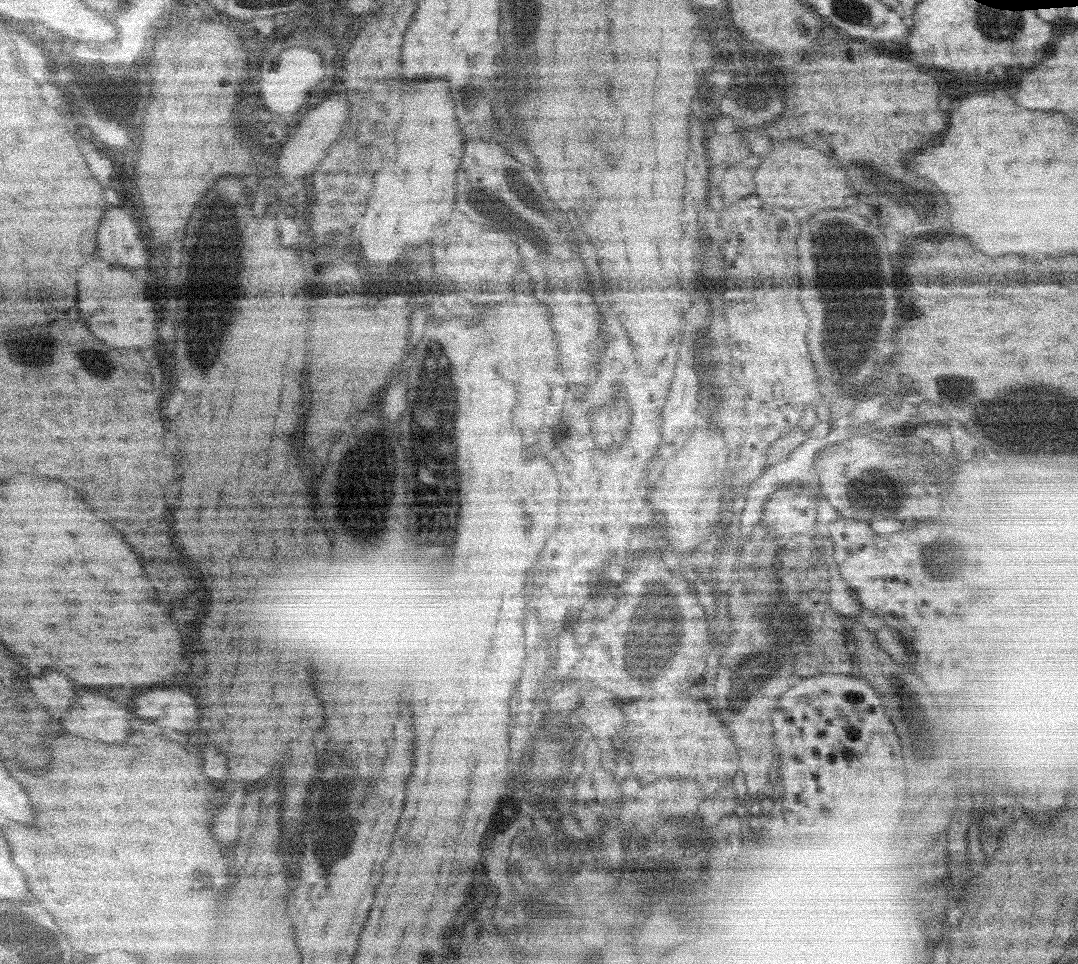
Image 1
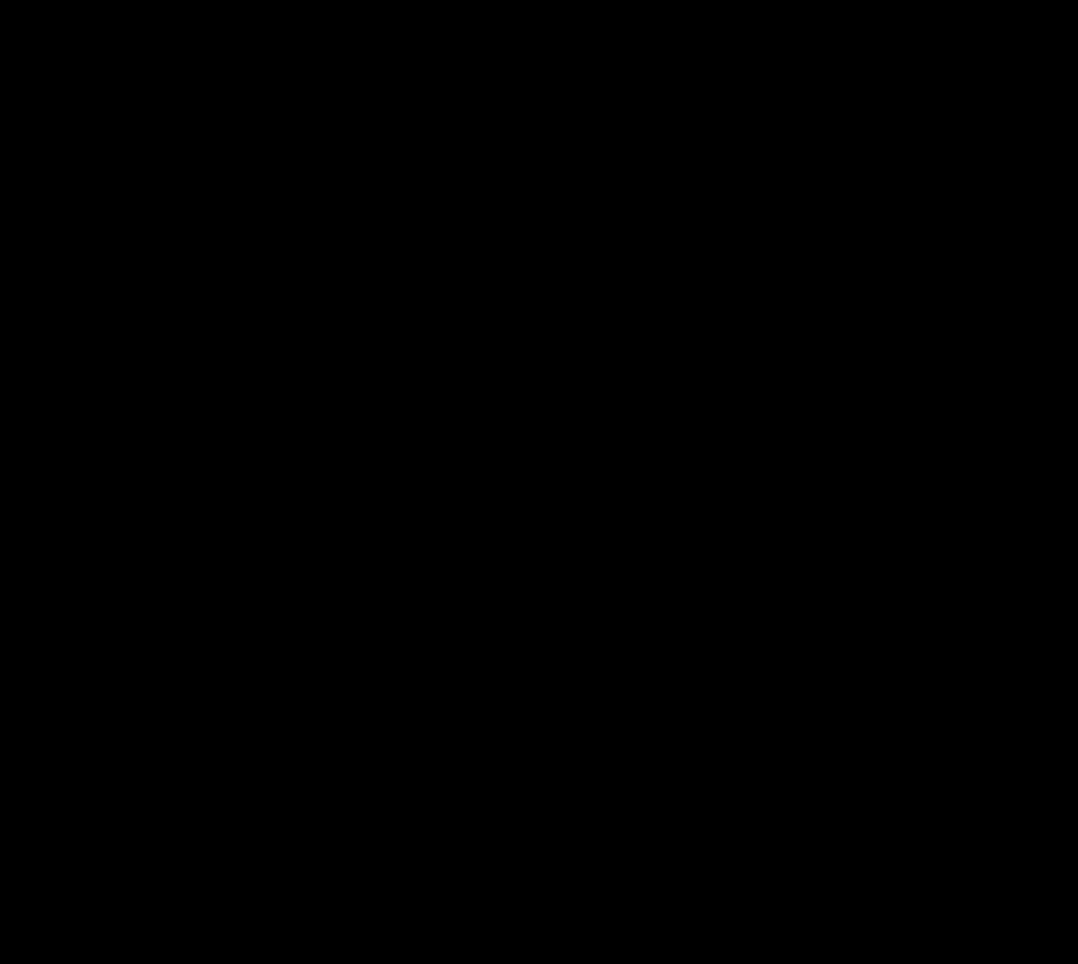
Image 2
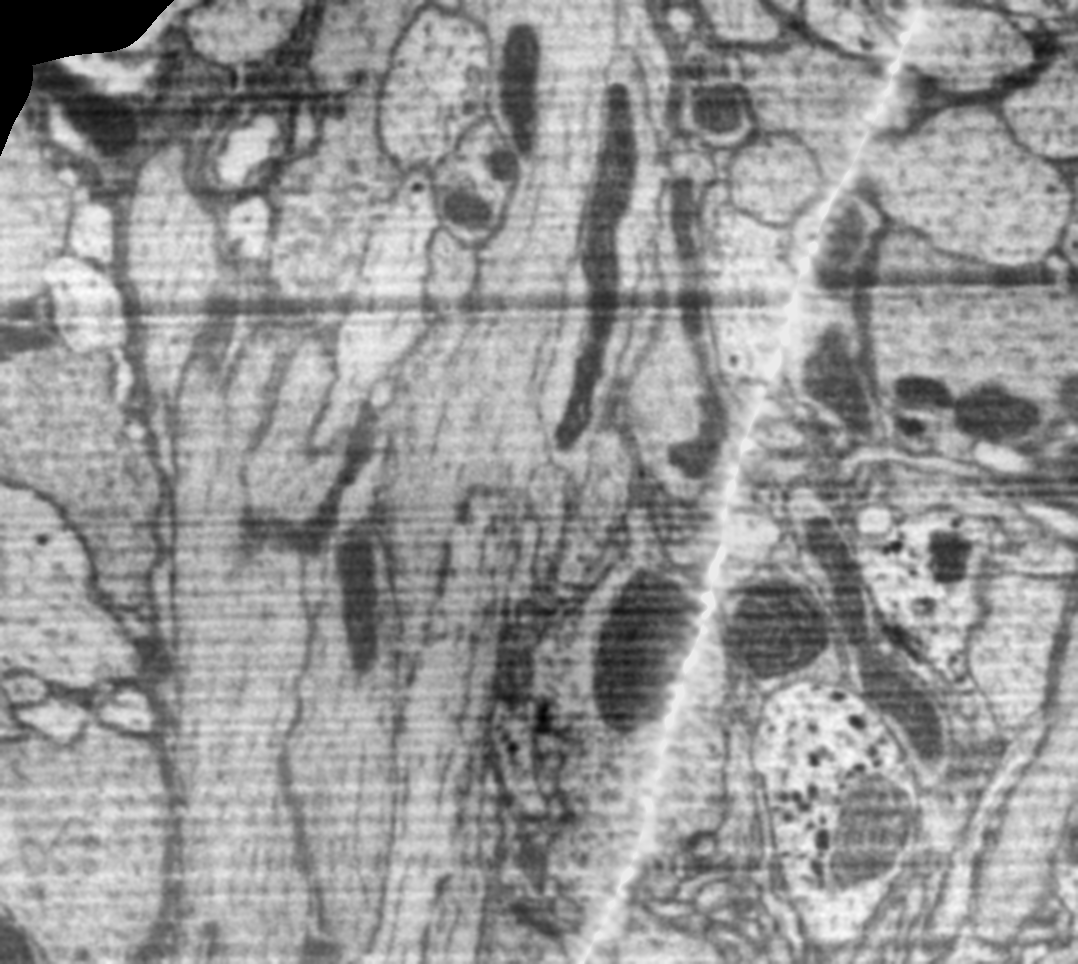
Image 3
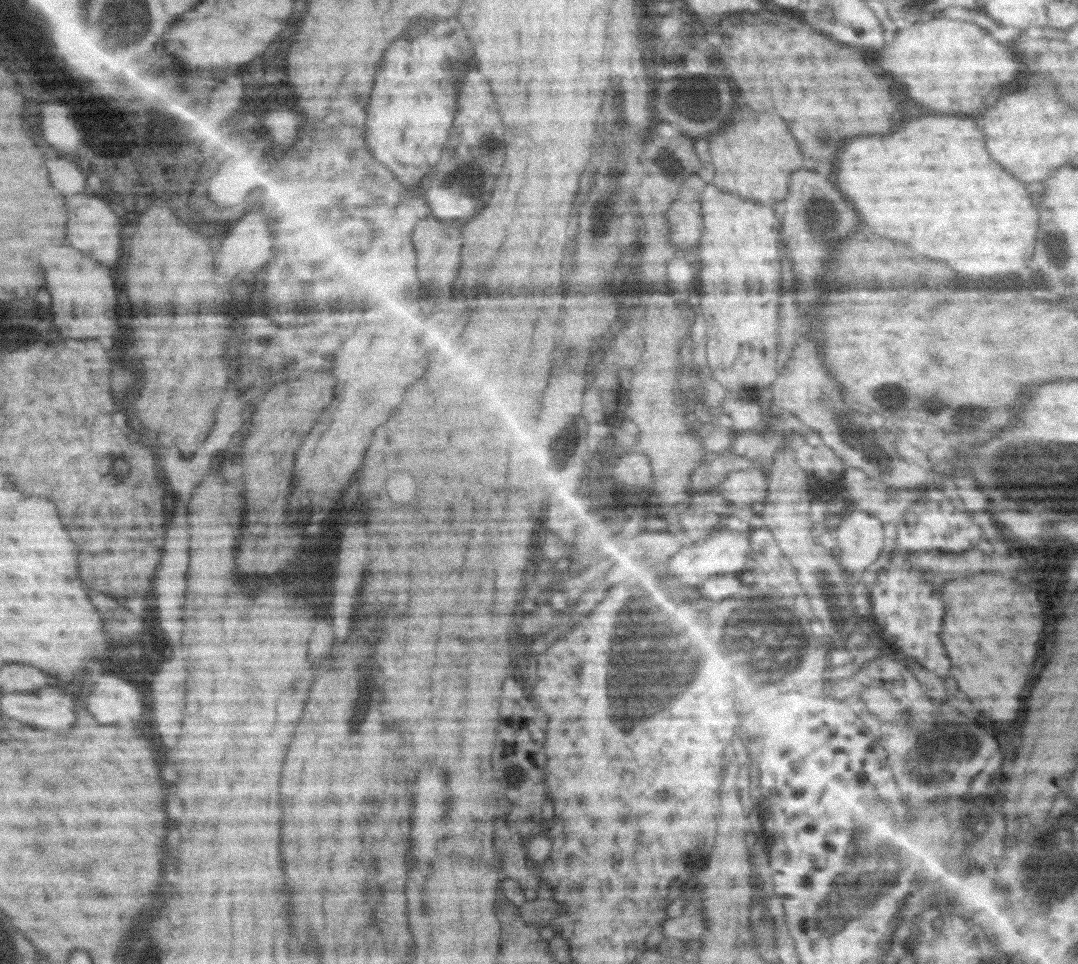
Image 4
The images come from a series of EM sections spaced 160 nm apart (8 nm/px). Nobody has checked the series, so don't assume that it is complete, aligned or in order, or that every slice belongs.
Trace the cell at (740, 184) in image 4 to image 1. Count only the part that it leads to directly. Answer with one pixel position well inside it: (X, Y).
(794, 176)

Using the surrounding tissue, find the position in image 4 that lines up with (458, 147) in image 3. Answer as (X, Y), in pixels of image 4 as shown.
(455, 132)

